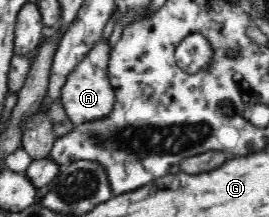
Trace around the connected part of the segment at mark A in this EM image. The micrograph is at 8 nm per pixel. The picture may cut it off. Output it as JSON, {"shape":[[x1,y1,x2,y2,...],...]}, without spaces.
{"shape":[[98,42,91,51,75,65,75,69,67,75,63,87,61,87,60,99,66,116,74,125,103,119,111,113,115,103,115,90,107,77,107,61,109,59,109,43]]}

